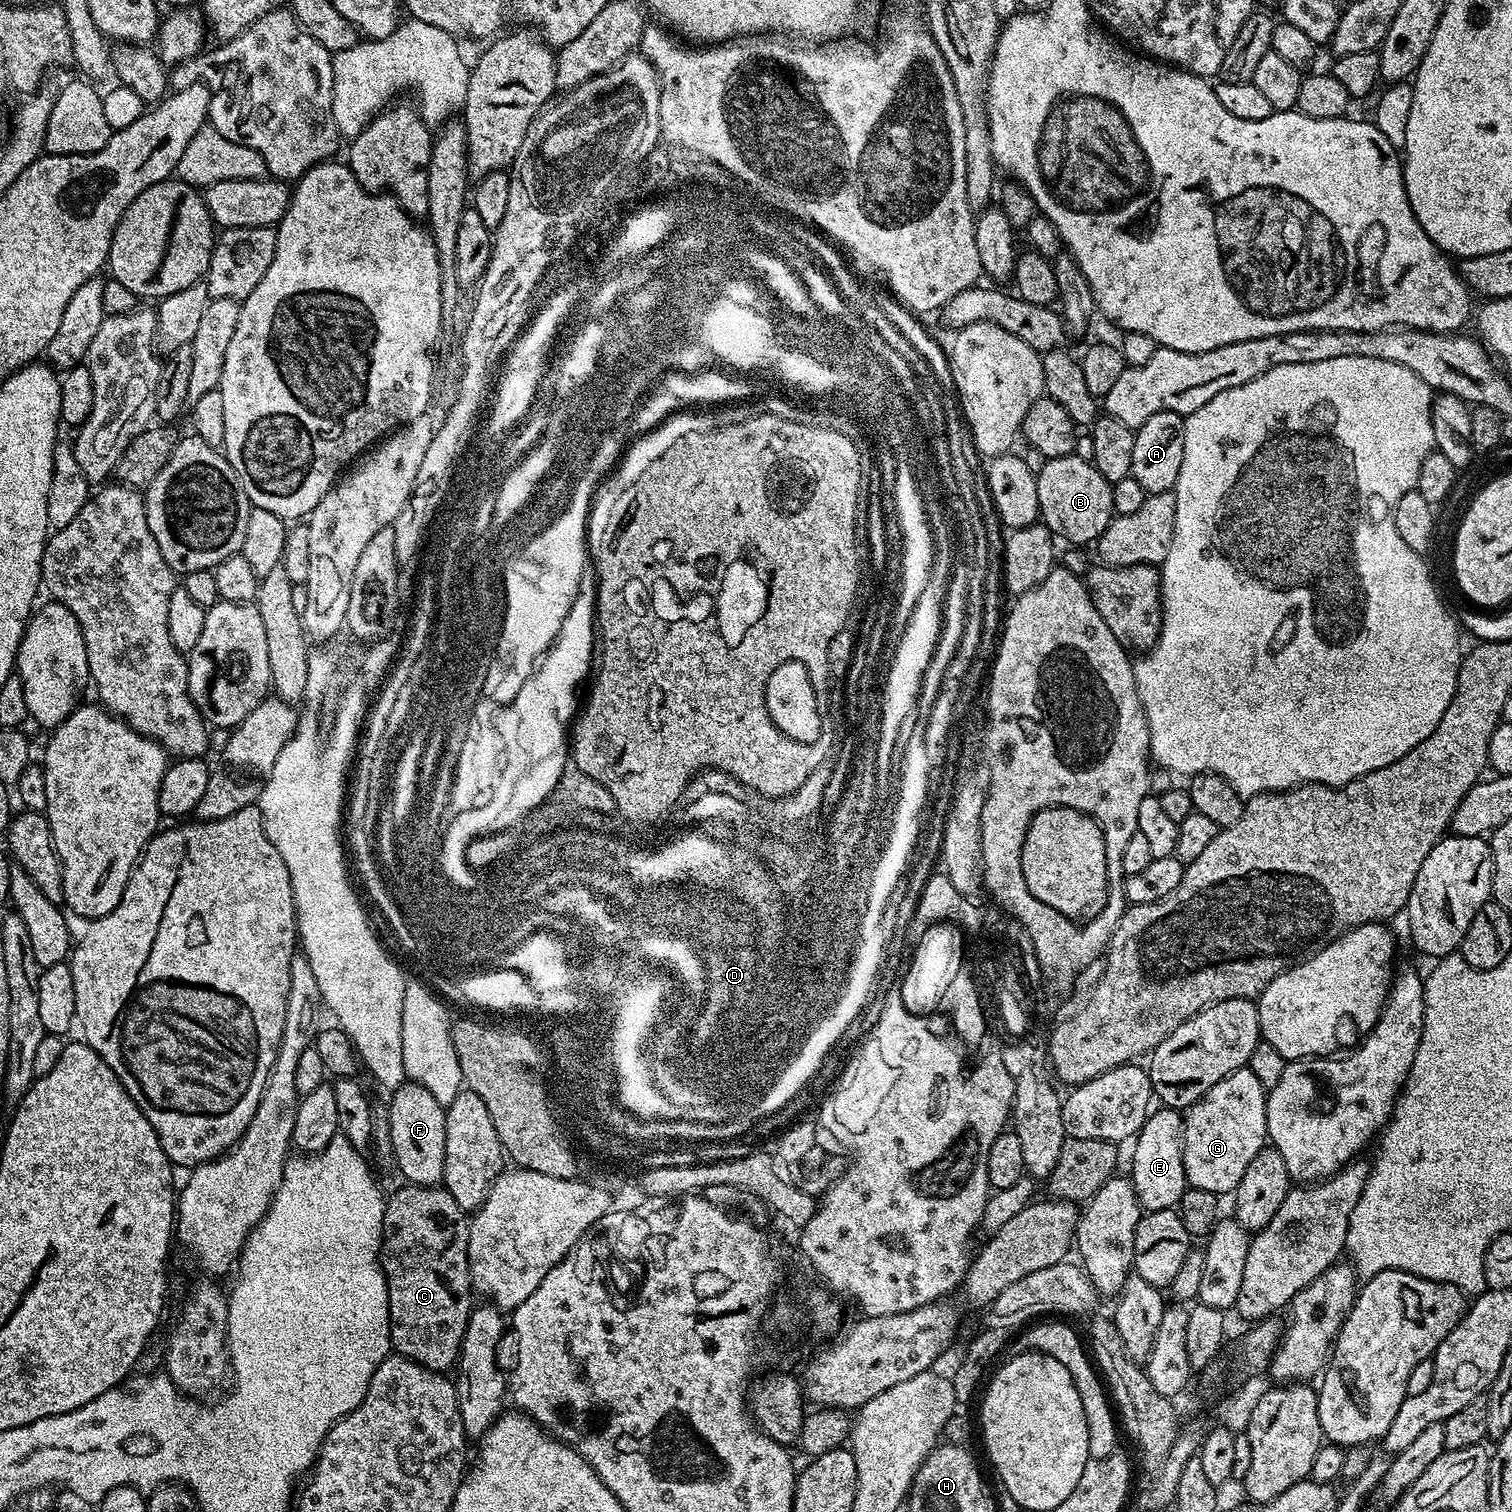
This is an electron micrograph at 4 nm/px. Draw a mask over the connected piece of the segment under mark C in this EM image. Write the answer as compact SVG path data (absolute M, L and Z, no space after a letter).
M405 1183L404 1188L397 1190L393 1196L387 1197L384 1205L384 1236L380 1240L380 1268L384 1271L384 1281L388 1287L388 1317L390 1318L390 1338L392 1347L399 1355L408 1360L418 1362L431 1372L447 1373L457 1363L460 1354L460 1343L468 1325L468 1315L474 1307L474 1296L470 1291L472 1275L468 1272L468 1230L465 1213L454 1202L454 1198L443 1186L429 1186L427 1184Z

